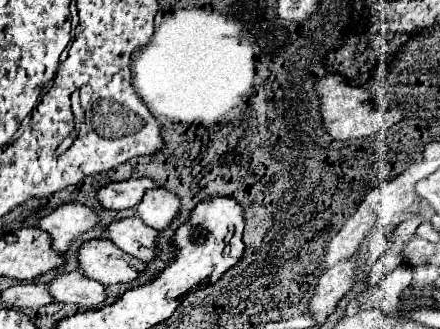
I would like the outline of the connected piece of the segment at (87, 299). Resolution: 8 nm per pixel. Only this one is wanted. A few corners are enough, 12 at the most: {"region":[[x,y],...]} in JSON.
{"region":[[78,271],[48,285],[54,301],[96,309],[106,285]]}

